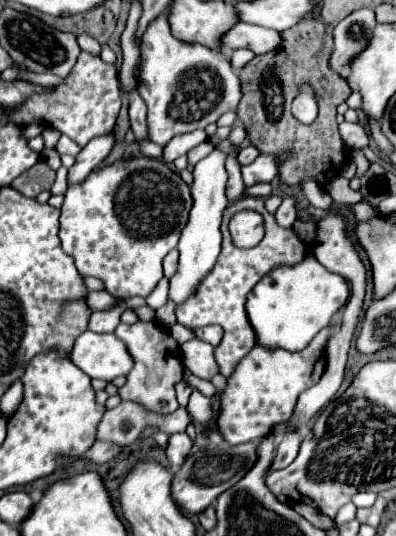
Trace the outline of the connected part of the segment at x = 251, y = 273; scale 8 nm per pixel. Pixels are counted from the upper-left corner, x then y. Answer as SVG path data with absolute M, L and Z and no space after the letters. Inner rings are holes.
M243 197L235 203L231 203L223 213L221 231L223 231L223 251L221 251L215 267L205 275L205 281L201 281L201 285L197 287L197 293L193 293L193 297L189 297L189 301L175 307L175 315L177 315L177 321L185 327L221 325L225 331L223 337L229 341L229 345L237 345L237 363L239 363L249 353L249 349L255 347L255 333L253 333L253 327L249 325L247 313L245 313L247 293L271 269L281 267L281 265L301 263L307 255L307 247L299 241L299 237L293 233L293 229L283 229L277 225L275 217L271 213L267 213L263 199L259 199L259 197ZM245 209L261 213L264 219L265 236L259 245L255 245L251 249L237 249L231 241L227 225L235 213L245 211Z

